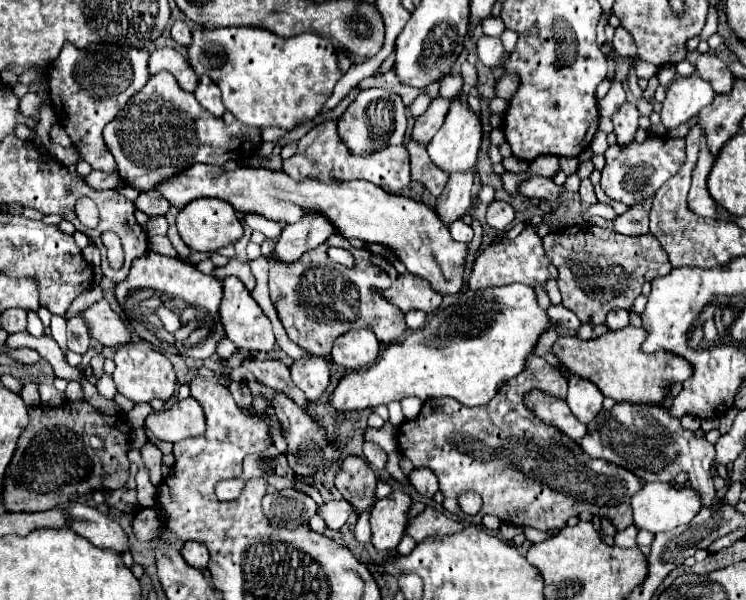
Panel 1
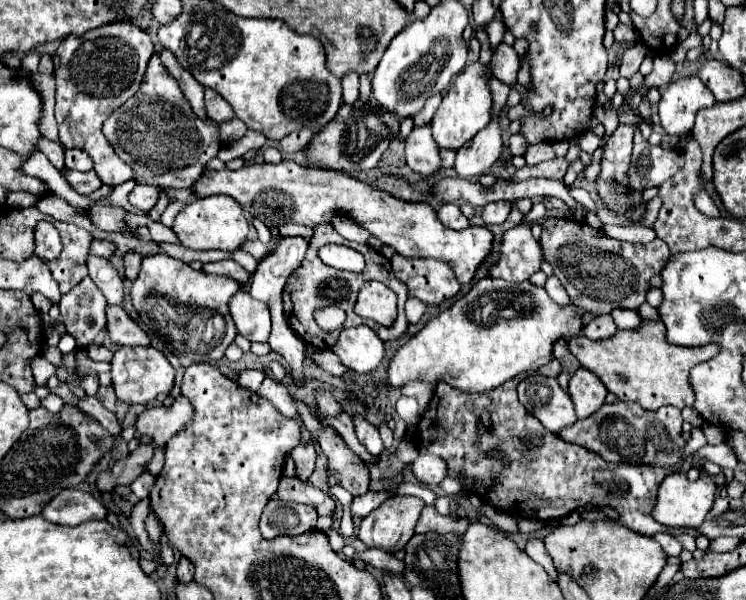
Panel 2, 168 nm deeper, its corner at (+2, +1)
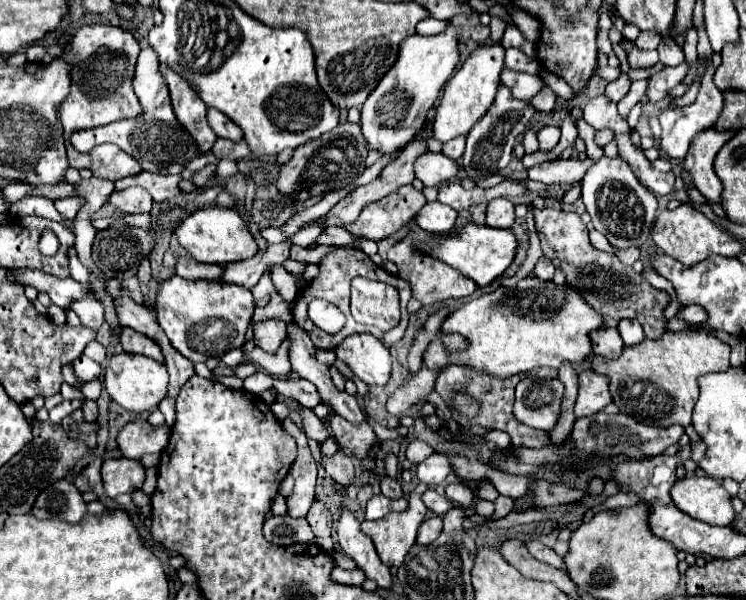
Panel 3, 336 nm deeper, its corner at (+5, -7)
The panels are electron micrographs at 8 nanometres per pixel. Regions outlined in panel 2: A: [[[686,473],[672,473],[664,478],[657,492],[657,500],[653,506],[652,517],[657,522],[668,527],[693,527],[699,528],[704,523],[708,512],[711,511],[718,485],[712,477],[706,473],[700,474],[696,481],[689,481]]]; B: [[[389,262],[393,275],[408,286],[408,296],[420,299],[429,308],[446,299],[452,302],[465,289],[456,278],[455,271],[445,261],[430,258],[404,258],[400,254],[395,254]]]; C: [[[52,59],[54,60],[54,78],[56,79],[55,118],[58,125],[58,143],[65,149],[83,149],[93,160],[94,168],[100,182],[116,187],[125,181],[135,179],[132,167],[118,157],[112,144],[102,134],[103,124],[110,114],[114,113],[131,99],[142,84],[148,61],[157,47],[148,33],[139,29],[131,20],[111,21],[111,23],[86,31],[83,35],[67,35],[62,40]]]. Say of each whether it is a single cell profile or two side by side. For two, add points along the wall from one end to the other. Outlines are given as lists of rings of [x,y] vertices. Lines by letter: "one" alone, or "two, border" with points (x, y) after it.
A: one
B: one
C: one

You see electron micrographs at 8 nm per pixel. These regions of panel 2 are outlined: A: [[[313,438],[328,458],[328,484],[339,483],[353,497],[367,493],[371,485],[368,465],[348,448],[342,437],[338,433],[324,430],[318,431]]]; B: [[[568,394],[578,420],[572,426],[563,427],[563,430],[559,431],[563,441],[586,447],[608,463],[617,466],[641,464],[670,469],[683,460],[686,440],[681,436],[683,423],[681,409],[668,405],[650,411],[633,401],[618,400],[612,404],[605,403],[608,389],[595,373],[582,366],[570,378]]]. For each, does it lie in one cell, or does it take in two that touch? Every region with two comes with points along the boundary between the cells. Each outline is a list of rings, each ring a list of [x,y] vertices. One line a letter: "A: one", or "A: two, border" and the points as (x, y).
A: one
B: two, border (604, 401), (587, 417), (578, 419)

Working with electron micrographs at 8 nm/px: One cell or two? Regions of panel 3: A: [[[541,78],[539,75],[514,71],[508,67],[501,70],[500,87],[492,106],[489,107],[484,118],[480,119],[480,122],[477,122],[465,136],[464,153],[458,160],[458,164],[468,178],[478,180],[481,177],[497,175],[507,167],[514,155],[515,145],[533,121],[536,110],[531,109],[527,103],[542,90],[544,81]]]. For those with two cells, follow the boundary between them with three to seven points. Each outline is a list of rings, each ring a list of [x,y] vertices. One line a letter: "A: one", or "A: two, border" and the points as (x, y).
A: two, border (500, 84), (506, 86), (515, 98), (526, 103)

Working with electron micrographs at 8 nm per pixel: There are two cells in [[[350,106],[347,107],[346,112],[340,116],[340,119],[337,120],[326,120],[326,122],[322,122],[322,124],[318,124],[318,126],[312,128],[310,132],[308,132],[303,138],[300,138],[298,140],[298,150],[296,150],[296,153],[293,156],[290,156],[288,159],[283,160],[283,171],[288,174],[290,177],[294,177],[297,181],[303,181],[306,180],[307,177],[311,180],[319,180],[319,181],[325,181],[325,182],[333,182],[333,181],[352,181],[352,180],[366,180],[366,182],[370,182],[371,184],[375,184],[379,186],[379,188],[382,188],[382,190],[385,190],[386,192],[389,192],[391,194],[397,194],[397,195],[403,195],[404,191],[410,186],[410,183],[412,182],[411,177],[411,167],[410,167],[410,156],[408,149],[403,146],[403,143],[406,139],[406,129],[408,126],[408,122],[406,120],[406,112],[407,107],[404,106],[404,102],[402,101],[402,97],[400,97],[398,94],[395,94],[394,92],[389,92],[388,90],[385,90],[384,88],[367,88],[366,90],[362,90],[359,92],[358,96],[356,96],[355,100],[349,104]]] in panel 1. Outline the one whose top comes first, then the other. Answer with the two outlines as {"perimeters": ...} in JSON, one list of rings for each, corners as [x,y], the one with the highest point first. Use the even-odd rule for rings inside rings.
{"perimeters":[[[[367,88],[359,92],[349,104],[346,112],[338,119],[338,132],[343,143],[347,144],[353,154],[372,153],[390,145],[403,144],[408,122],[407,107],[402,97],[384,88]]],[[[338,119],[337,120],[326,120],[322,124],[312,128],[303,138],[297,141],[298,150],[293,156],[283,160],[283,171],[290,177],[294,177],[297,181],[306,180],[307,177],[311,180],[319,180],[325,182],[333,181],[352,181],[352,180],[366,180],[371,184],[375,184],[389,192],[391,194],[403,195],[404,191],[410,186],[412,182],[411,167],[410,167],[410,156],[408,149],[399,145],[390,145],[381,148],[376,152],[365,153],[365,155],[353,154],[350,152],[346,143],[343,143],[338,132]]]]}

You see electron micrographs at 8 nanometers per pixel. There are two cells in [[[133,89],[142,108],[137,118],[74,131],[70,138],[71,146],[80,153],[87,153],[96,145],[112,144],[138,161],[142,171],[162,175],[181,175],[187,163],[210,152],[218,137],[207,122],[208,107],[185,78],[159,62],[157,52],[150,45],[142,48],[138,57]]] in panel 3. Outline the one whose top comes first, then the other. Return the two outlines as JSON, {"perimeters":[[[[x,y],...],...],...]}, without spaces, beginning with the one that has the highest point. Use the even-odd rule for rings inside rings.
{"perimeters":[[[[150,45],[142,48],[138,57],[133,89],[142,108],[137,118],[125,118],[107,125],[74,131],[70,138],[71,146],[80,153],[87,153],[96,145],[112,144],[138,161],[142,171],[162,175],[181,175],[187,163],[200,157],[202,151],[193,136],[181,126],[175,116],[169,88],[160,71],[157,52]]],[[[160,63],[160,71],[168,85],[173,110],[181,126],[193,136],[202,154],[210,152],[218,137],[207,122],[208,107],[189,86],[189,82],[165,63]]]]}

